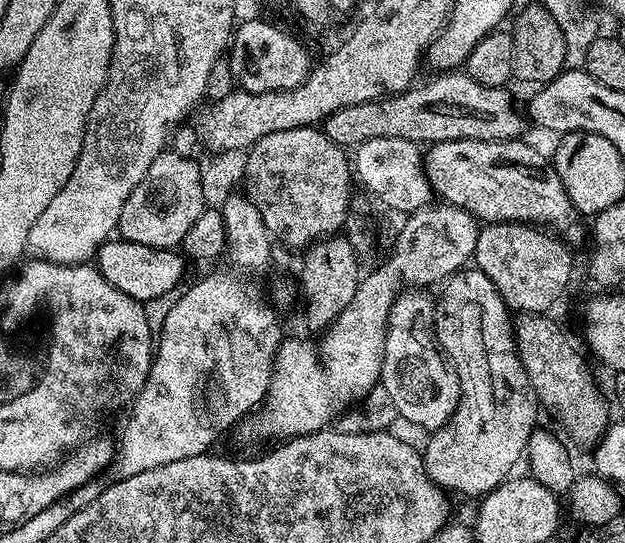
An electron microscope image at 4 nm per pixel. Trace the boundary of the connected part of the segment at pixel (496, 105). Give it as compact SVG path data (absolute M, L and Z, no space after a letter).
M439 73L428 83L420 82L397 95L374 103L349 105L324 119L321 130L344 149L354 149L373 137L401 137L420 145L444 143L447 139L519 139L525 115L515 108L507 87L490 87L473 81L466 73Z

